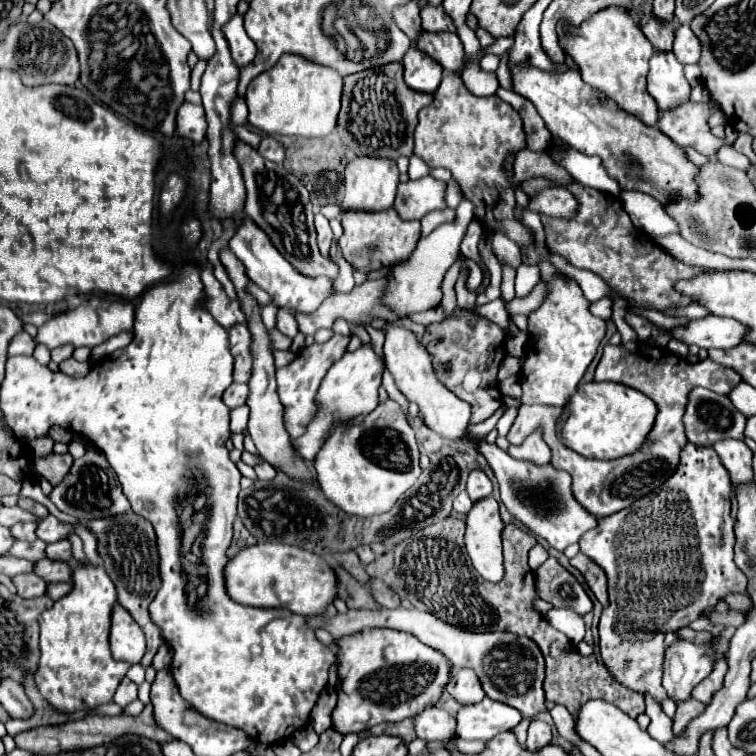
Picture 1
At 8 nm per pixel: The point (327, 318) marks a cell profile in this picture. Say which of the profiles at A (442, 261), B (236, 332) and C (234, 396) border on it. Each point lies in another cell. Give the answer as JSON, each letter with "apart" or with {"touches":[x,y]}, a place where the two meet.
{"A":{"touches":[386,306]},"B":"apart","C":"apart"}

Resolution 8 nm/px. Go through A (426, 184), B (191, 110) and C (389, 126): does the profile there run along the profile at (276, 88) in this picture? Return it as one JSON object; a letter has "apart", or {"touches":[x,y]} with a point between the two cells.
{"A":"apart","B":"apart","C":{"touches":[340,104]}}

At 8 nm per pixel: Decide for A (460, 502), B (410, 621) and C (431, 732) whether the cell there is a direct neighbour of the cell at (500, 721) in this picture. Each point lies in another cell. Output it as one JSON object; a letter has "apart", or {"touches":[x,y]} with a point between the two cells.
{"A":"apart","B":{"touches":[506,704]},"C":{"touches":[455,725]}}

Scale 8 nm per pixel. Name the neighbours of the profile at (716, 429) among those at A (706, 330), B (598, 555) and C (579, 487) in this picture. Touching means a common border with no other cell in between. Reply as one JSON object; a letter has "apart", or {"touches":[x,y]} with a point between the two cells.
{"A":"apart","B":{"touches":[698,444]},"C":{"touches":[688,400]}}

